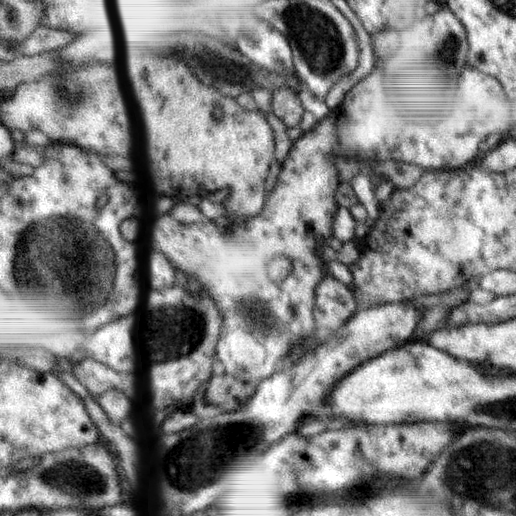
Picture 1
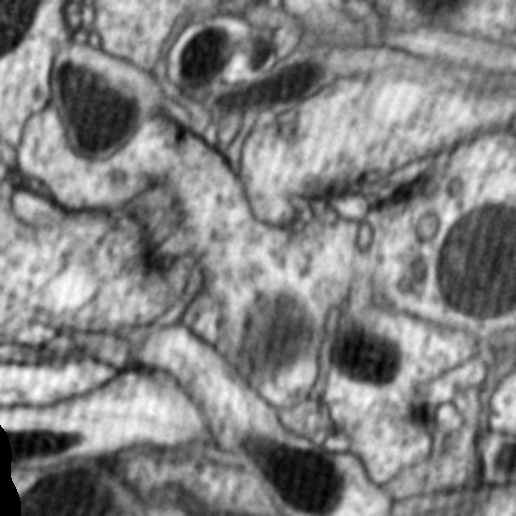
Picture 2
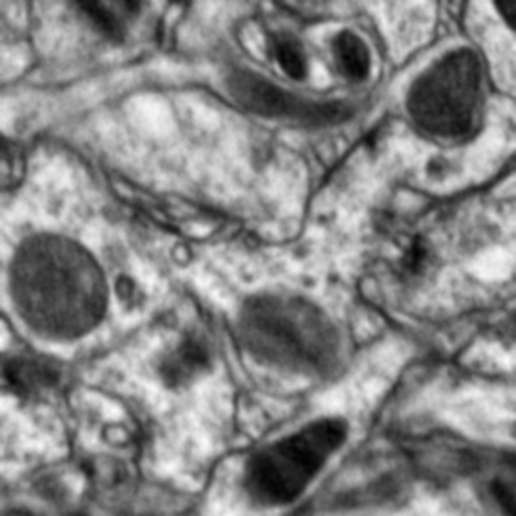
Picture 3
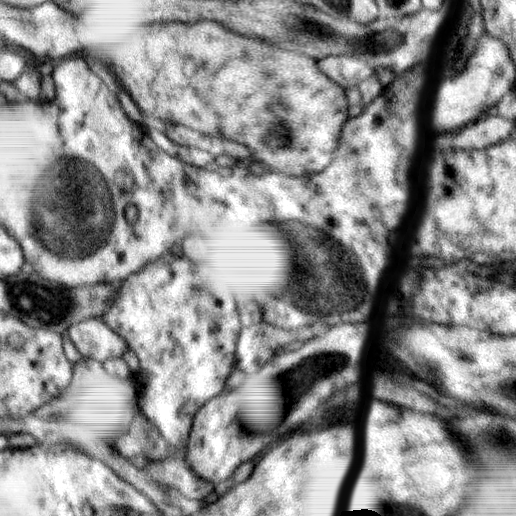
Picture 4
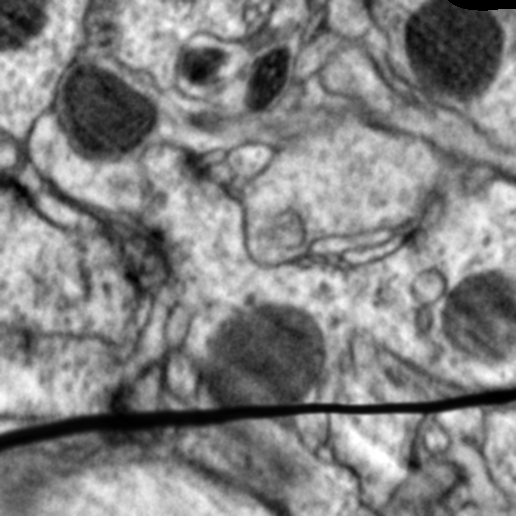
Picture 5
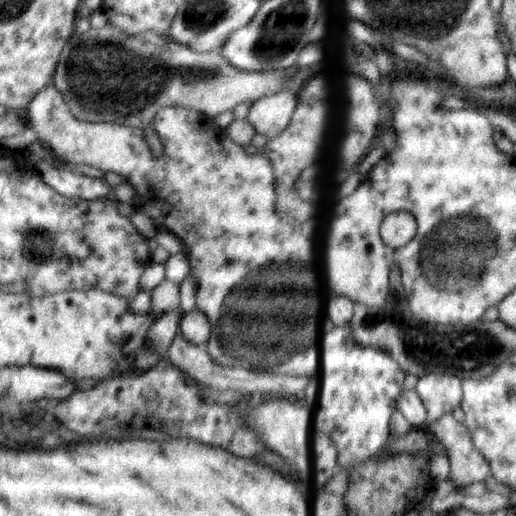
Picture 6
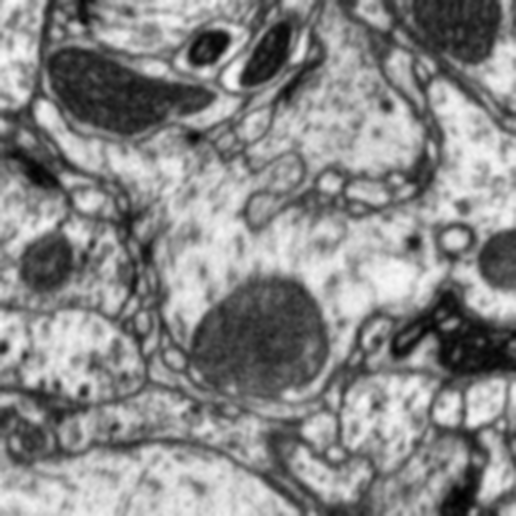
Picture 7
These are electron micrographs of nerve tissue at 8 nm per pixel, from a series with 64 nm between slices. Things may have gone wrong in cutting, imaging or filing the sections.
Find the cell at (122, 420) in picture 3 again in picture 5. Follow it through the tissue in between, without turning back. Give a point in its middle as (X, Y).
(458, 418)

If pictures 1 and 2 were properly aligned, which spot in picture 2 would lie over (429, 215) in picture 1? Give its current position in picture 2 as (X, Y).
(102, 252)

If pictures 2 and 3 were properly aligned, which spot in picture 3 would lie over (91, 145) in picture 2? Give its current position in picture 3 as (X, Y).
(457, 130)

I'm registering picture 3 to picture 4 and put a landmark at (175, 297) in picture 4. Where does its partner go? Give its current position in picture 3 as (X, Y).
(169, 365)

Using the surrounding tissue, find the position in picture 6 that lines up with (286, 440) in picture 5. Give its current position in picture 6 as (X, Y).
(297, 414)

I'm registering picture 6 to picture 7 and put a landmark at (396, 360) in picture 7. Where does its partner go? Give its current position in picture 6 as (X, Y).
(359, 344)

